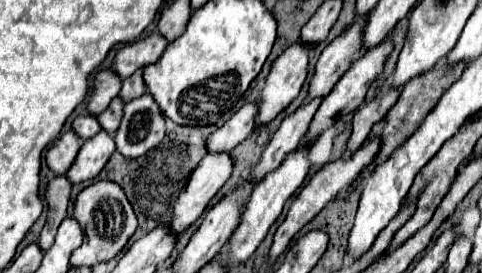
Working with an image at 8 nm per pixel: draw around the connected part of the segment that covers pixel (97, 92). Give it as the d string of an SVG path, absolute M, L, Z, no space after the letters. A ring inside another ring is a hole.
M99 71L95 77L93 77L93 85L91 85L91 99L89 99L89 105L87 105L87 113L91 115L99 115L101 111L105 111L111 103L111 99L115 99L119 93L119 87L121 87L121 79L111 71Z

